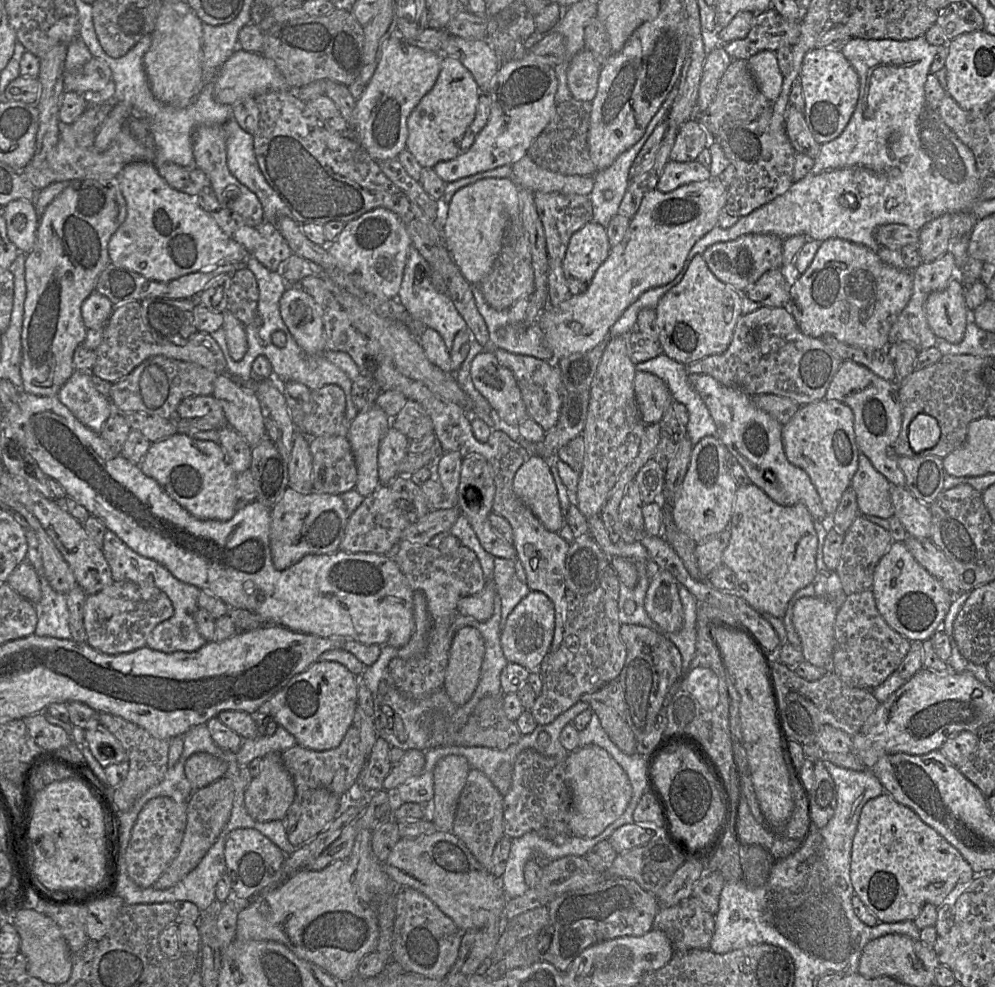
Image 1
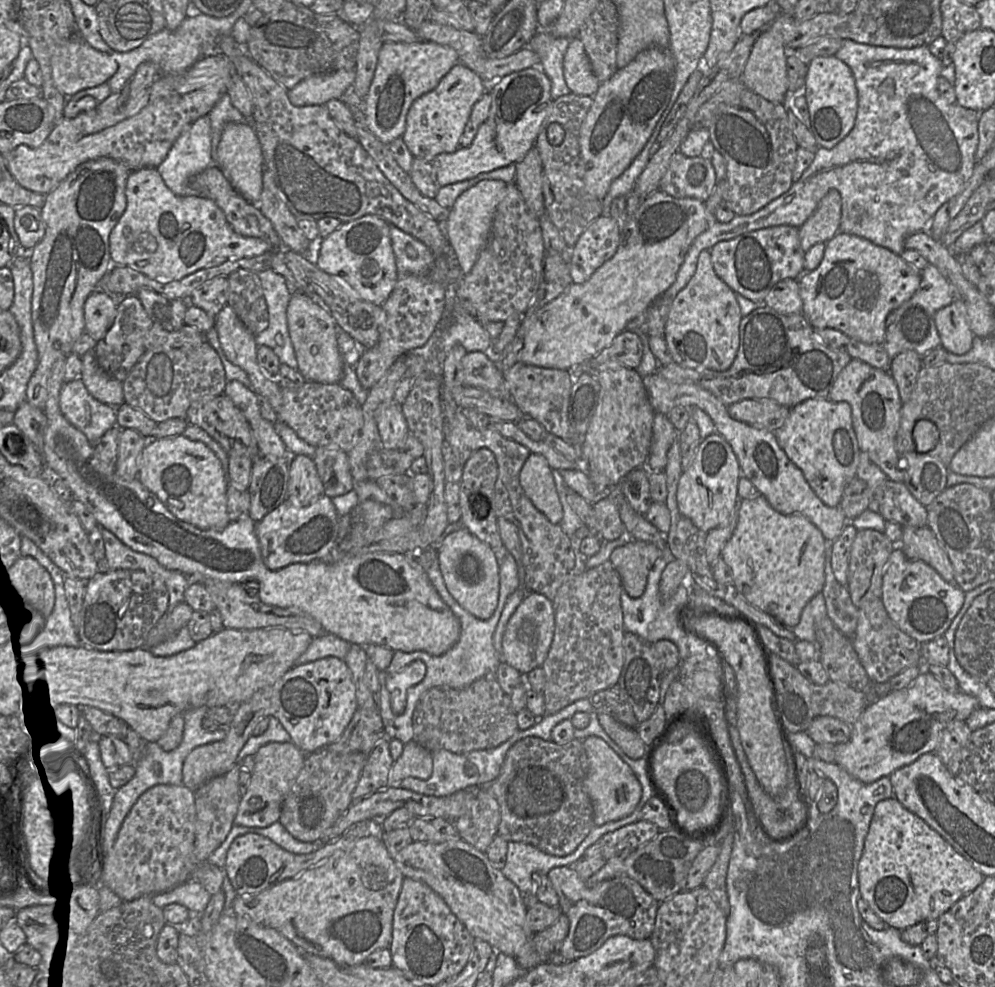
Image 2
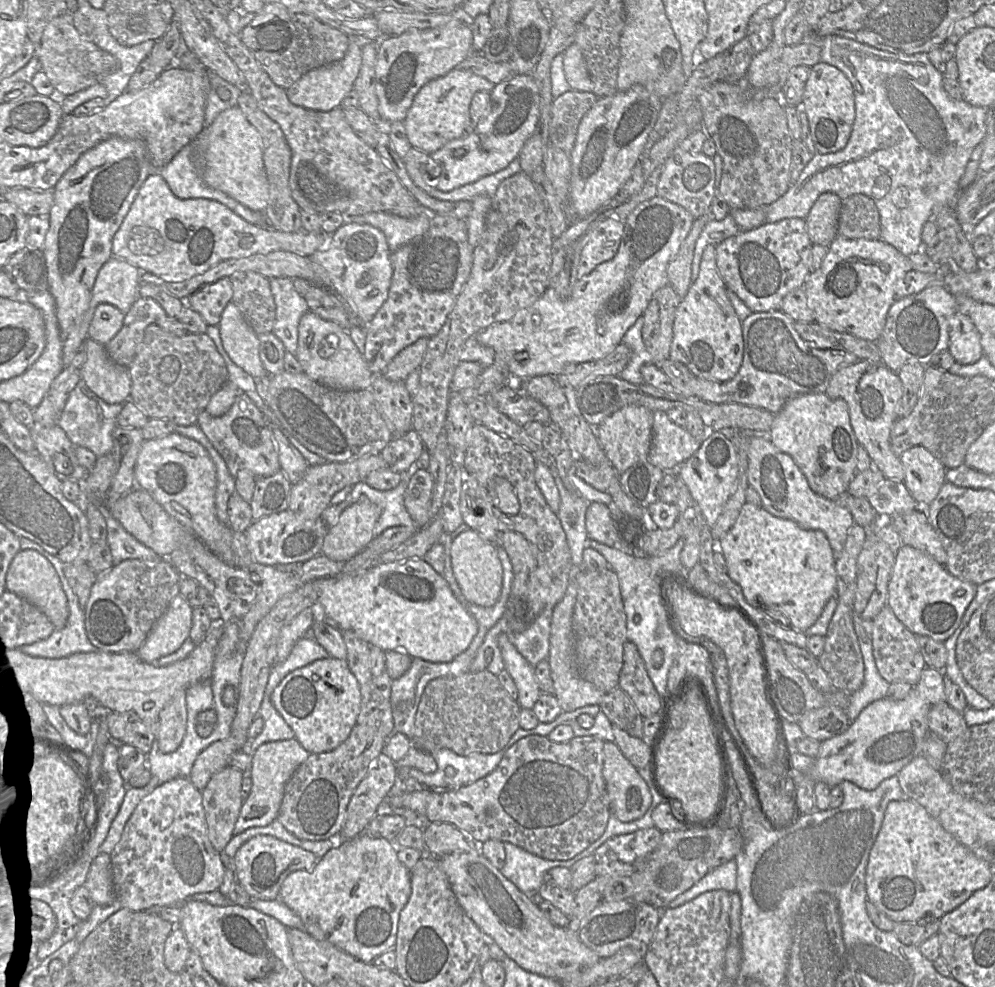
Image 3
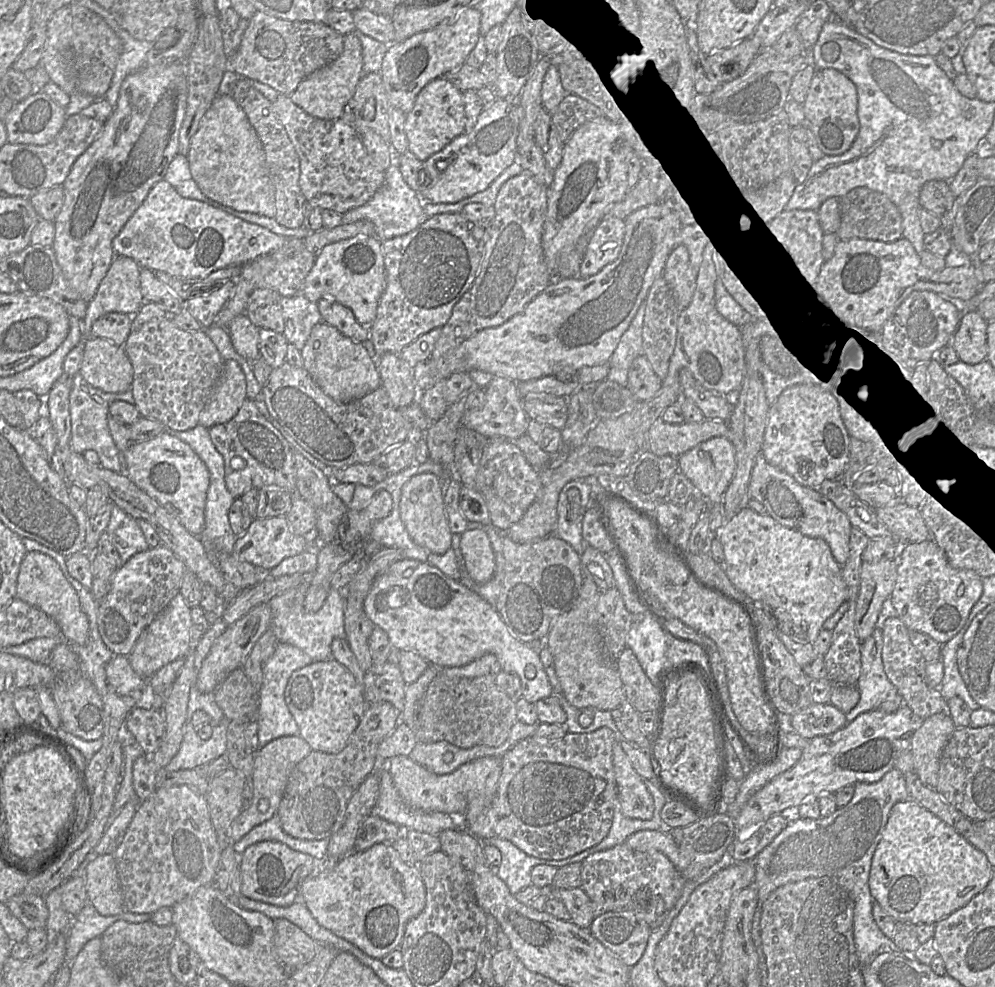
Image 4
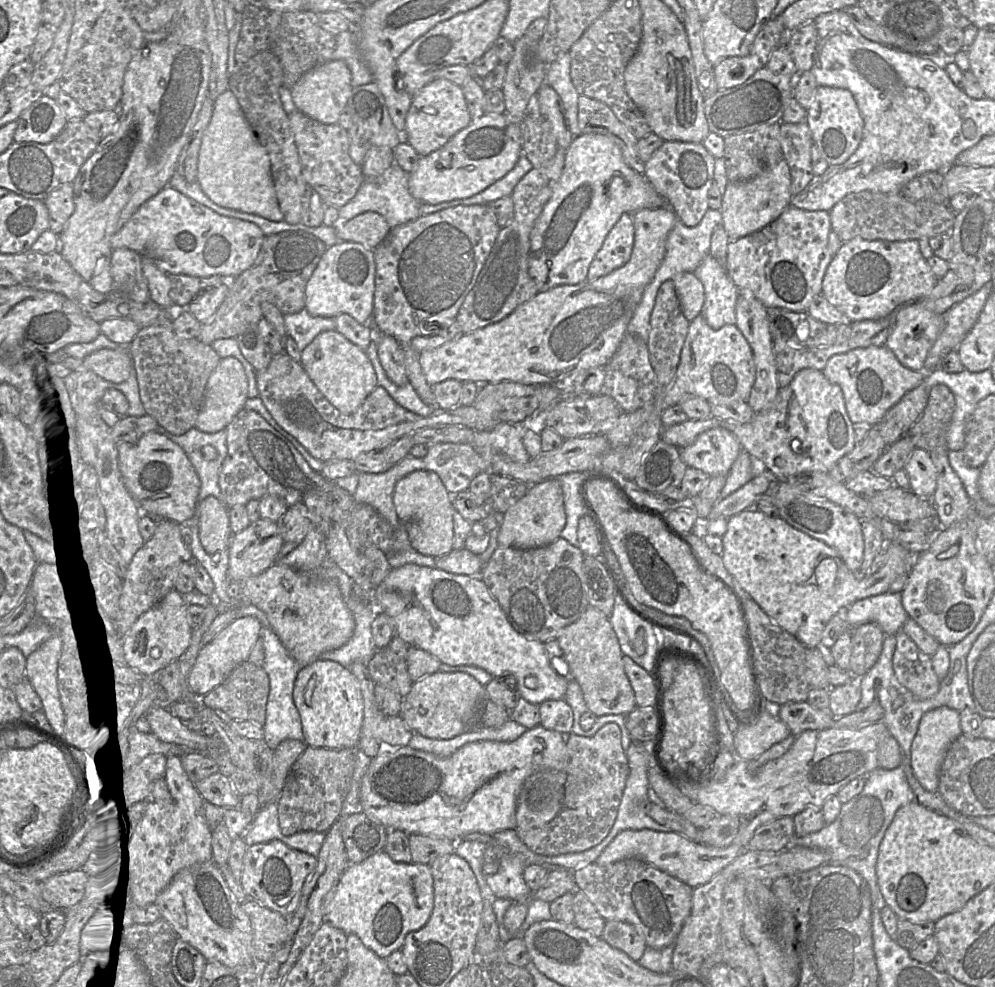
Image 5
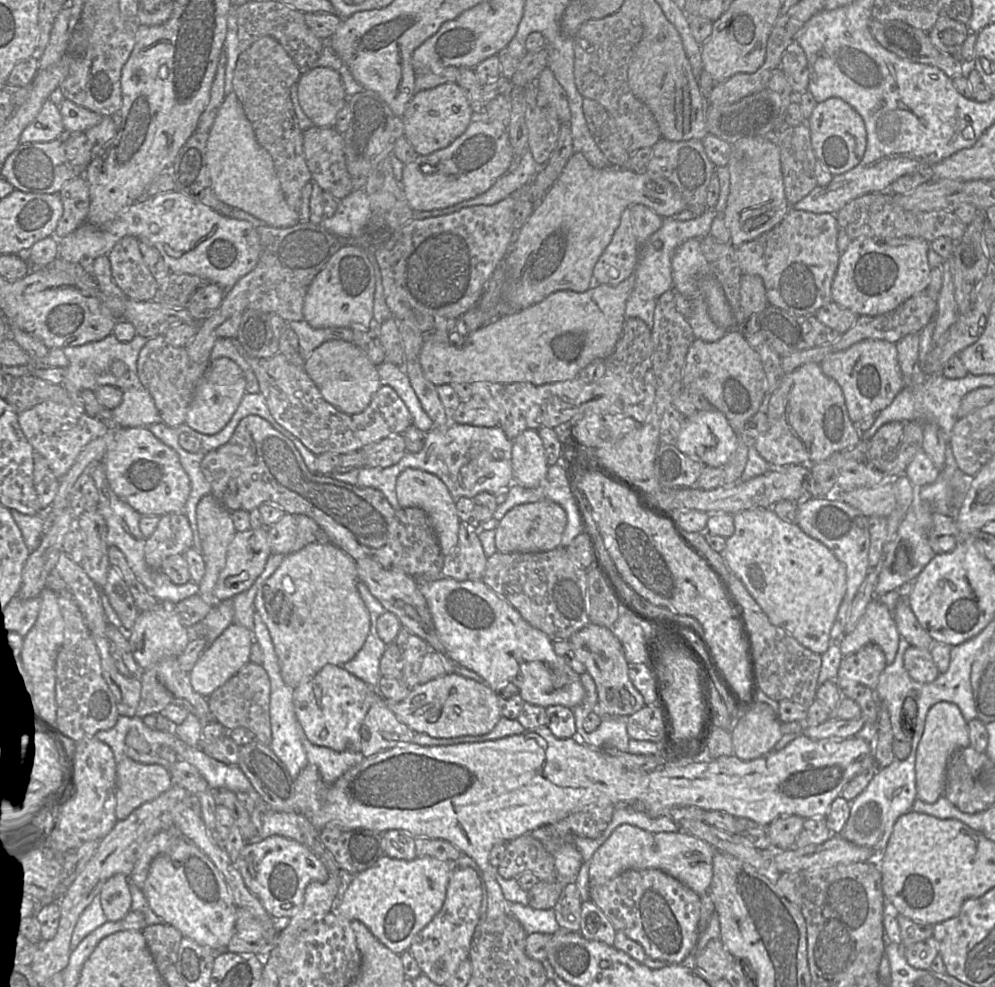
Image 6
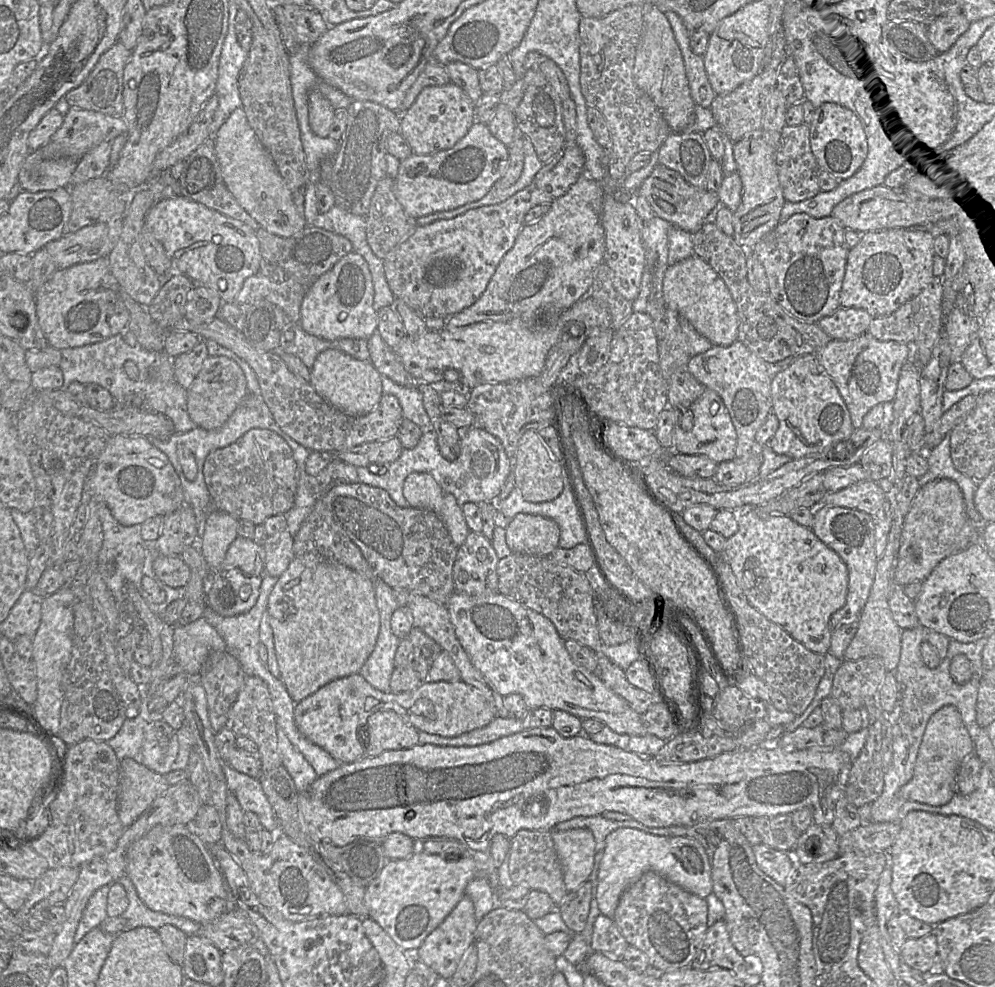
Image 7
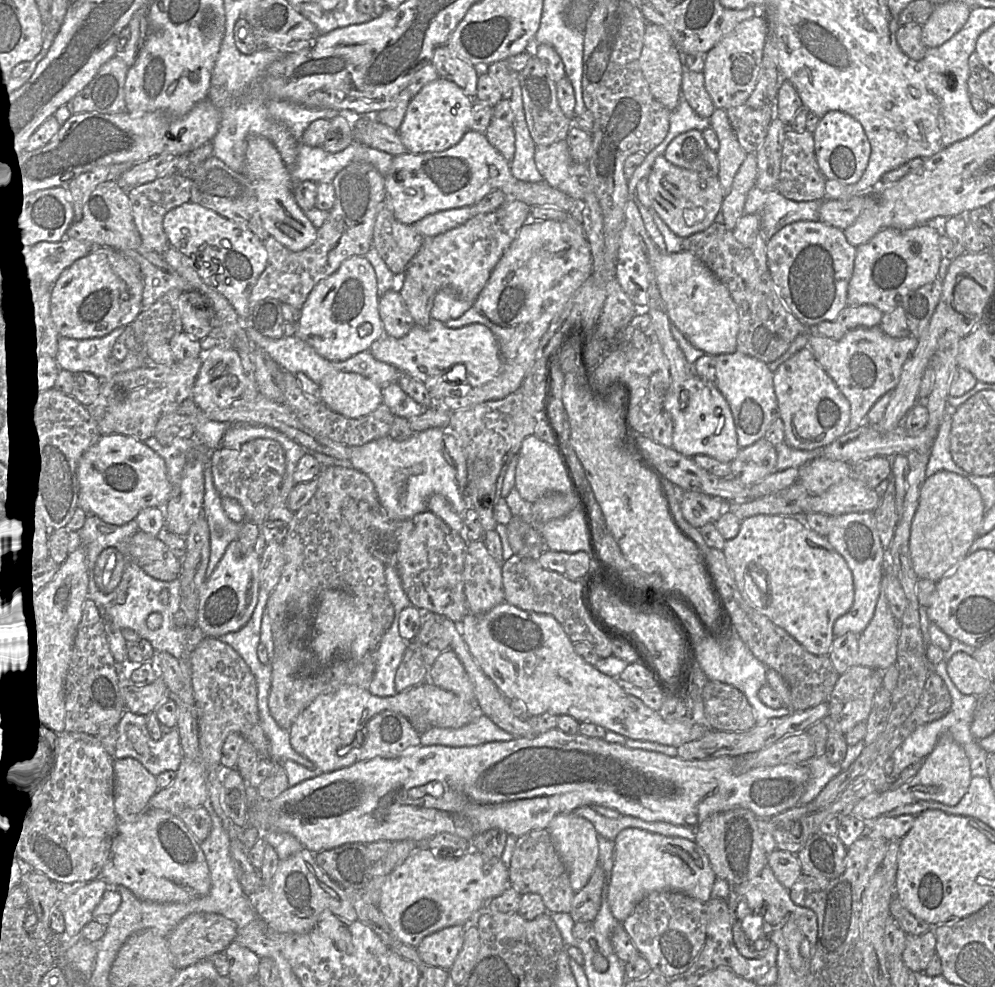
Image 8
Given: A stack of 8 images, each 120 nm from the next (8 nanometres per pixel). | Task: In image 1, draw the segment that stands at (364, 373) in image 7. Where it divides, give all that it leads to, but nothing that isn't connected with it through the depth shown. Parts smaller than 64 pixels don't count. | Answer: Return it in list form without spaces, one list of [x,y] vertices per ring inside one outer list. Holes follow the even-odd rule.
[[[288,285],[280,298],[280,314],[299,347],[308,355],[325,351],[322,310],[300,285]]]

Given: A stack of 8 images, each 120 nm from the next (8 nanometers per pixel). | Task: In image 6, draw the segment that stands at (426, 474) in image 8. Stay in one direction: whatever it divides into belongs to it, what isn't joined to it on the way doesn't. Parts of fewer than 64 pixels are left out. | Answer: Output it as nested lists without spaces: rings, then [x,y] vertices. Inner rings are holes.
[[[450,421],[444,427],[433,426],[425,433],[422,449],[416,453],[406,451],[396,464],[385,468],[360,468],[356,486],[379,490],[394,509],[400,509],[396,495],[397,478],[406,468],[416,468],[440,478],[455,502],[461,497],[473,499],[481,492],[496,495],[513,483],[512,445],[513,441],[499,426],[473,426]]]

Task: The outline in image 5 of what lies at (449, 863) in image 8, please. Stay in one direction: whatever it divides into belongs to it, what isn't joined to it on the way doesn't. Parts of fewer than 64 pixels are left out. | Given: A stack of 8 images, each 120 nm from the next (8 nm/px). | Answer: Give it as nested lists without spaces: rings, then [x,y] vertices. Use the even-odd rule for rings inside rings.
[[[382,850],[360,863],[347,866],[333,891],[324,900],[323,915],[324,921],[347,935],[357,935],[367,948],[386,959],[392,952],[402,948],[409,932],[418,930],[427,923],[433,906],[434,887],[429,865],[395,862]]]

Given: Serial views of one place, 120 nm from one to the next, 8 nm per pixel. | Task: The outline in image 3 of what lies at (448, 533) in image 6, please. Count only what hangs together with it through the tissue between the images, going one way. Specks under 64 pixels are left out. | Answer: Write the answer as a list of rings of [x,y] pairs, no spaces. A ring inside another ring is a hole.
[[[417,469],[411,476],[404,494],[404,505],[417,529],[425,527],[431,520],[430,507],[433,477],[428,469]]]

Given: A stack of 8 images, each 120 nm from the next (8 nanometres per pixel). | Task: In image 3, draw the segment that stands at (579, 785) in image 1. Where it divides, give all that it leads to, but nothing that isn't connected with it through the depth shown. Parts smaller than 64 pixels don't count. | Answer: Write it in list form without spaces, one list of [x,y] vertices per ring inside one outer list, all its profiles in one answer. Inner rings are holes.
[[[604,742],[603,778],[609,799],[610,815],[613,814],[621,822],[637,820],[649,809],[652,796],[647,784],[637,769],[623,756],[615,742]]]

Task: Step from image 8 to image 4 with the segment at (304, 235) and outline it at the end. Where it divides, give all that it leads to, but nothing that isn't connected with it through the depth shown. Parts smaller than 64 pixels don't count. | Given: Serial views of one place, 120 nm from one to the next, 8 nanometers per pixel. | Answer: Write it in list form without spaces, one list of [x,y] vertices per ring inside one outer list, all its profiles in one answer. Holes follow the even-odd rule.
[[[231,95],[216,96],[191,139],[187,157],[193,179],[208,198],[236,211],[275,217],[275,187],[266,165],[263,145],[246,113]]]

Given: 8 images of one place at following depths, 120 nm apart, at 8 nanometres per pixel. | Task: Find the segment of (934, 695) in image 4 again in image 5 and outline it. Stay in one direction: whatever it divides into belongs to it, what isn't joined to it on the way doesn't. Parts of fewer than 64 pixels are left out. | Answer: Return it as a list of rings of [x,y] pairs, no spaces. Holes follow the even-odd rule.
[[[900,629],[895,635],[896,647],[892,658],[897,680],[920,700],[934,696],[940,688],[932,667],[931,656],[921,651]]]

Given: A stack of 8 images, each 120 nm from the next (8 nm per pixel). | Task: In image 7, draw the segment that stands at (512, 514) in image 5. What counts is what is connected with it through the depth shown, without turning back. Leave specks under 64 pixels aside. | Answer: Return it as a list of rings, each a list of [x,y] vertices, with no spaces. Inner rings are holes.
[[[518,513],[505,531],[512,553],[548,556],[559,547],[559,525],[544,516]]]

